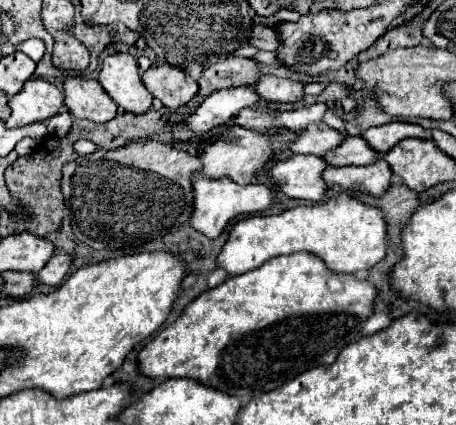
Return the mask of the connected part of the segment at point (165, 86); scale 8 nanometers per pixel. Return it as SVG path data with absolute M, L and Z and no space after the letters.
M168 63L150 67L142 75L142 81L146 89L172 111L186 105L198 93L198 83L190 77L190 73Z

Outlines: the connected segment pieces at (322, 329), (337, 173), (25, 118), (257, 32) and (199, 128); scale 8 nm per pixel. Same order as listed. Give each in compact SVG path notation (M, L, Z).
M295 253L291 255L283 255L268 261L268 265L262 265L260 269L252 269L252 273L244 273L240 277L228 277L222 285L204 291L200 297L196 297L194 301L190 301L182 315L170 323L168 327L164 327L148 345L144 345L144 349L138 353L138 369L142 375L150 377L150 379L162 379L162 377L186 377L186 379L194 379L206 387L218 389L222 393L234 395L234 397L242 397L242 395L254 395L260 391L272 391L276 387L280 387L282 383L286 383L288 379L294 379L296 375L300 375L306 369L312 369L316 365L328 365L336 359L336 355L348 347L350 343L356 343L356 339L360 339L360 329L364 327L364 323L368 321L368 317L372 315L372 301L376 297L376 289L368 283L368 281L358 281L352 275L338 275L330 271L325 263L310 253Z
M380 159L376 165L366 167L328 167L324 171L324 179L328 185L340 185L346 191L370 193L374 197L382 197L390 187L390 165Z
M28 79L24 89L8 101L12 115L8 127L24 127L36 121L48 121L58 115L64 105L64 93L44 79Z
M254 25L252 29L252 41L254 47L264 49L264 51L276 51L280 47L280 37L274 29L264 27L264 25Z
M248 85L220 89L220 91L212 93L210 97L206 97L200 103L198 111L192 113L192 117L188 117L180 127L176 127L172 131L172 135L176 141L188 141L196 135L208 133L214 127L226 125L240 109L260 107L260 103L262 103L262 99Z

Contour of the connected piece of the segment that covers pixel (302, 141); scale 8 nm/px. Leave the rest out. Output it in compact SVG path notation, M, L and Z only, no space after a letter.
M310 125L302 135L298 135L296 145L292 145L292 153L302 153L302 155L324 155L334 151L336 147L342 145L346 139L346 133L324 125Z

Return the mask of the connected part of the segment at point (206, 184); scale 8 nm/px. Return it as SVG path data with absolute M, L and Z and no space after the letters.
M198 175L194 179L194 189L196 189L196 211L192 213L192 227L196 227L196 231L204 233L210 239L216 239L224 231L230 219L242 213L260 213L272 207L272 191L262 183L242 187L234 183L230 177L210 179L210 177Z

